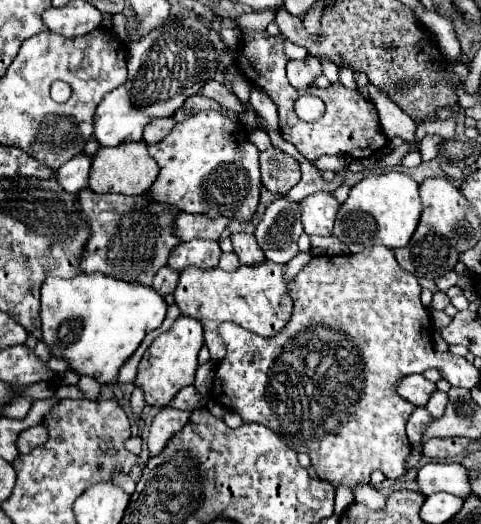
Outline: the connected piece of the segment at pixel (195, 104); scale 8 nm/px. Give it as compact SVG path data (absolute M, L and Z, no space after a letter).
M195 94L195 96L187 98L185 104L183 104L183 108L179 108L179 112L175 112L173 118L175 118L175 122L183 122L183 120L187 120L189 116L193 116L193 114L197 114L197 112L201 112L201 110L217 110L217 112L223 112L225 116L229 116L229 118L235 118L233 112L223 110L219 104L215 104L213 100L207 100L207 98L201 96L201 94Z

